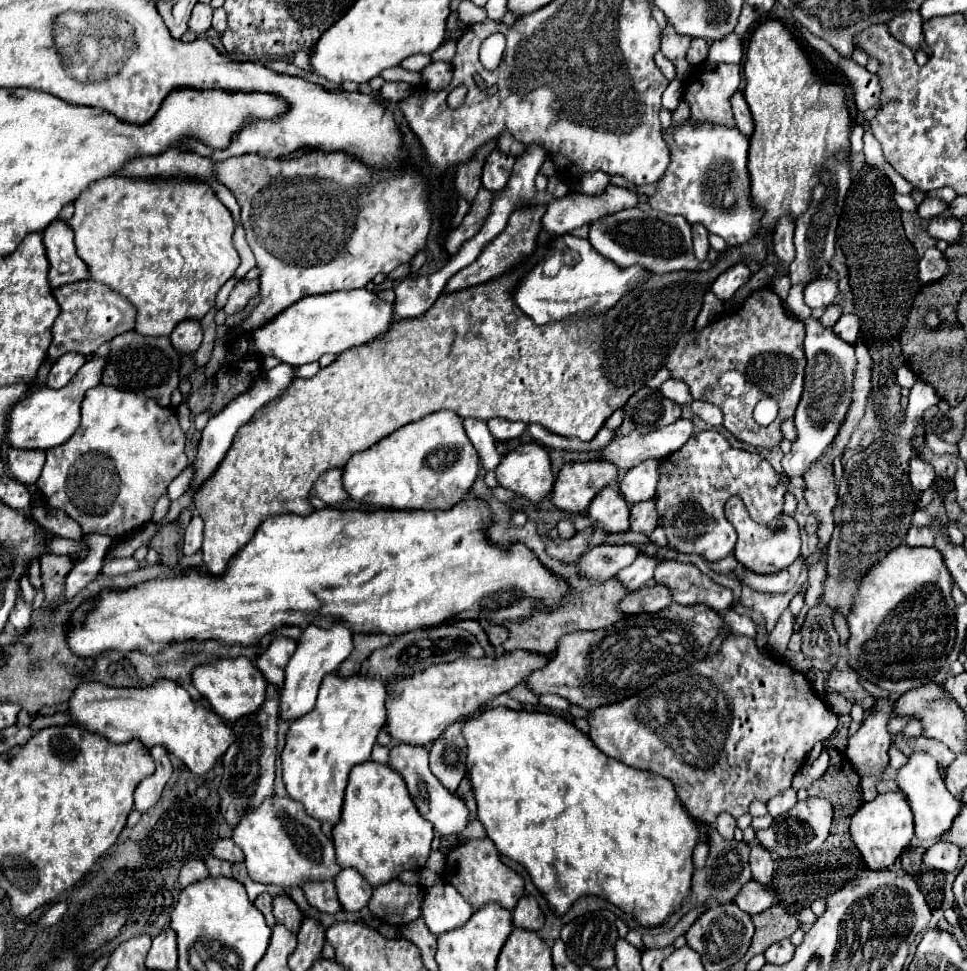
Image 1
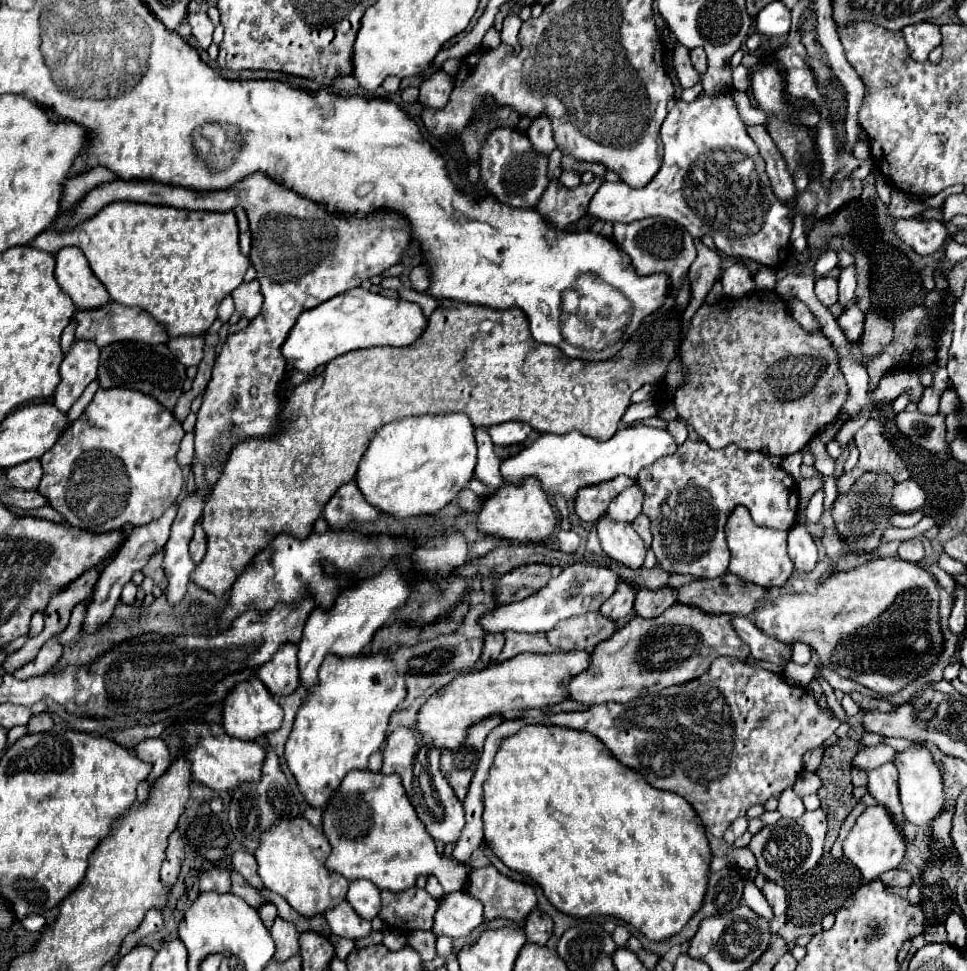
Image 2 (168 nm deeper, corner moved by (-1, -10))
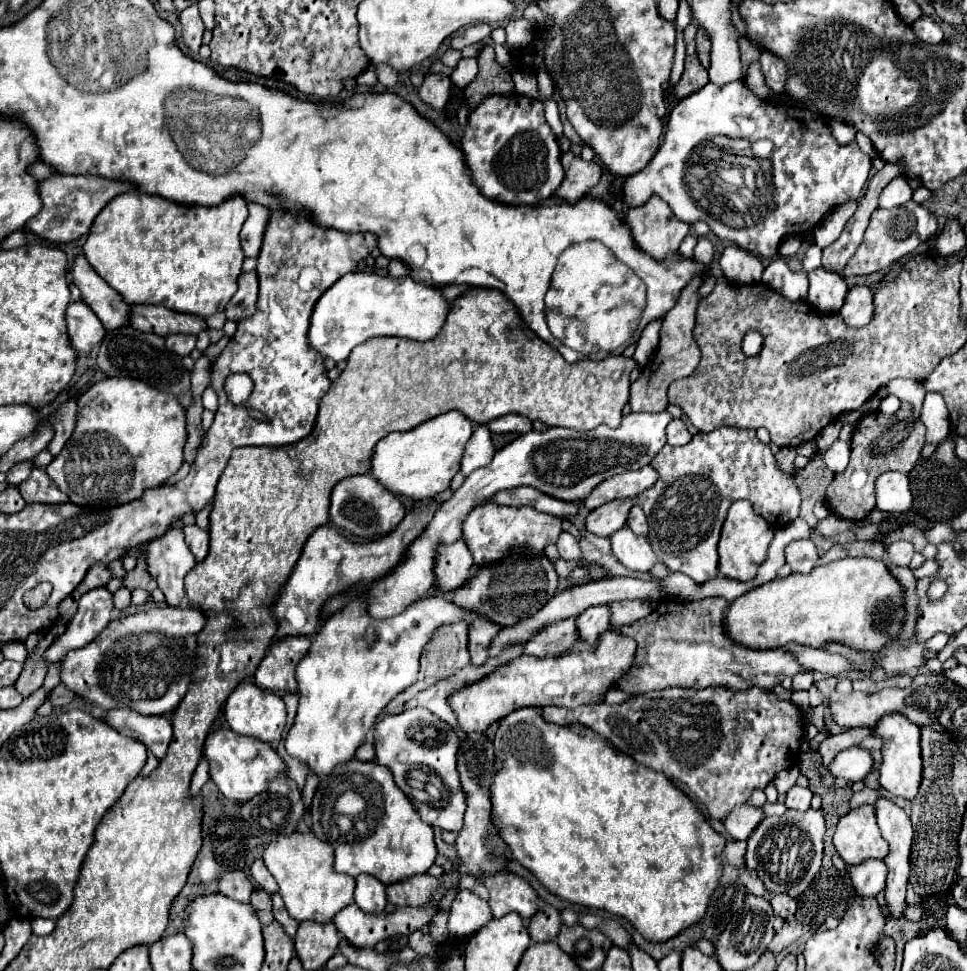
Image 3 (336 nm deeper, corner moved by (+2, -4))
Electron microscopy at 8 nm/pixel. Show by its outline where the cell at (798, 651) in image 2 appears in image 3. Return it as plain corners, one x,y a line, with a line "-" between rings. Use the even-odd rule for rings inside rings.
799,673
792,677
793,691
809,691
809,687
813,685
813,673

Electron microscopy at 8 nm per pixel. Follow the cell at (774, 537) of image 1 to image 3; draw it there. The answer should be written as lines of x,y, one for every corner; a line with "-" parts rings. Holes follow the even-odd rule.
735,501
729,507
727,519
723,523
721,539
719,539
719,573
729,579
749,581
757,575
759,565
767,557
769,543
773,539
773,527
753,511
749,501

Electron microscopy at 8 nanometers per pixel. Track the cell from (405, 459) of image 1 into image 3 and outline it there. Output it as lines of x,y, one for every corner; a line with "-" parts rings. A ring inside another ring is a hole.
461,411
441,413
411,431
395,431
383,437
373,453
371,475
395,495
405,495
411,501
429,501
437,493
449,489
451,479
459,471
459,459
465,443
473,433
473,423

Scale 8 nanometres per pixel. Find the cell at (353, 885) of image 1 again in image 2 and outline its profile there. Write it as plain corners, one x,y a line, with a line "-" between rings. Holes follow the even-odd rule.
356,879
348,887
346,901
354,907
354,911
364,919
374,919
380,911
380,891
366,879

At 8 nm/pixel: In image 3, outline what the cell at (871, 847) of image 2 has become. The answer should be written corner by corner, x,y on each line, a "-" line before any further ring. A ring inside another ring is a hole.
861,805
843,815
837,823
833,845
847,865
857,865
865,859
883,859
889,845
879,833
875,807

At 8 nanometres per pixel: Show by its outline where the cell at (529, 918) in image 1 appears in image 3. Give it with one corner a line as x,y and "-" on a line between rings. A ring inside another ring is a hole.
543,905
529,921
529,935
533,943
555,941
559,935
559,927
561,927
559,911
551,905

